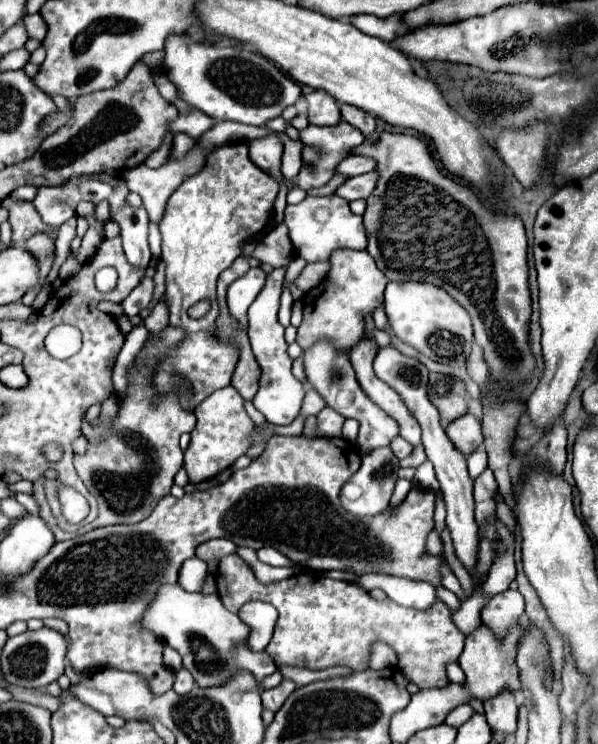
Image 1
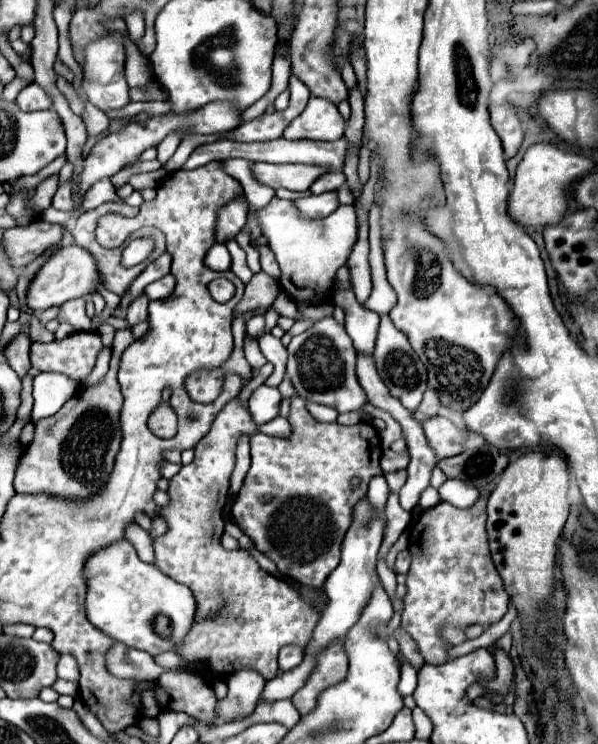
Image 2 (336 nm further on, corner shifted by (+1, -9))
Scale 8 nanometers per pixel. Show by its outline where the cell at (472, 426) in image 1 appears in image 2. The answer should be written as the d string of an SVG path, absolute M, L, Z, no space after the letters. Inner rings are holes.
M431 417L431 421L423 421L423 429L427 433L427 441L431 441L431 447L435 449L437 459L453 457L459 451L463 451L467 437L471 435L469 429L457 427L445 417Z

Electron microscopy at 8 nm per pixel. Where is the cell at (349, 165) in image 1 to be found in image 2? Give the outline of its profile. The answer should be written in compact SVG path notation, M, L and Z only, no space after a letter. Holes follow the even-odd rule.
M333 171L333 173L325 173L321 175L313 185L311 185L311 193L325 193L325 191L335 191L345 183L345 175L341 171Z

